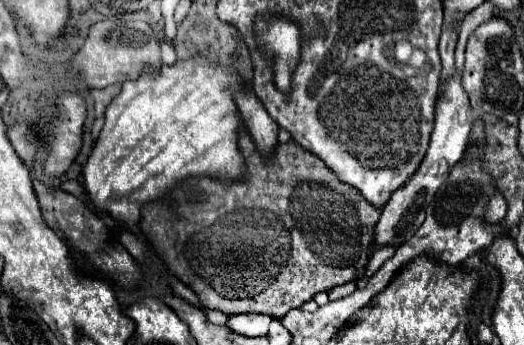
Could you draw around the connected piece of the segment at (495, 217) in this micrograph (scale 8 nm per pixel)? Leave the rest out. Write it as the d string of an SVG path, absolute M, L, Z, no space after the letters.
M494 193L484 207L484 219L486 219L486 223L500 223L502 217L506 215L506 211L508 211L506 199L500 193Z

